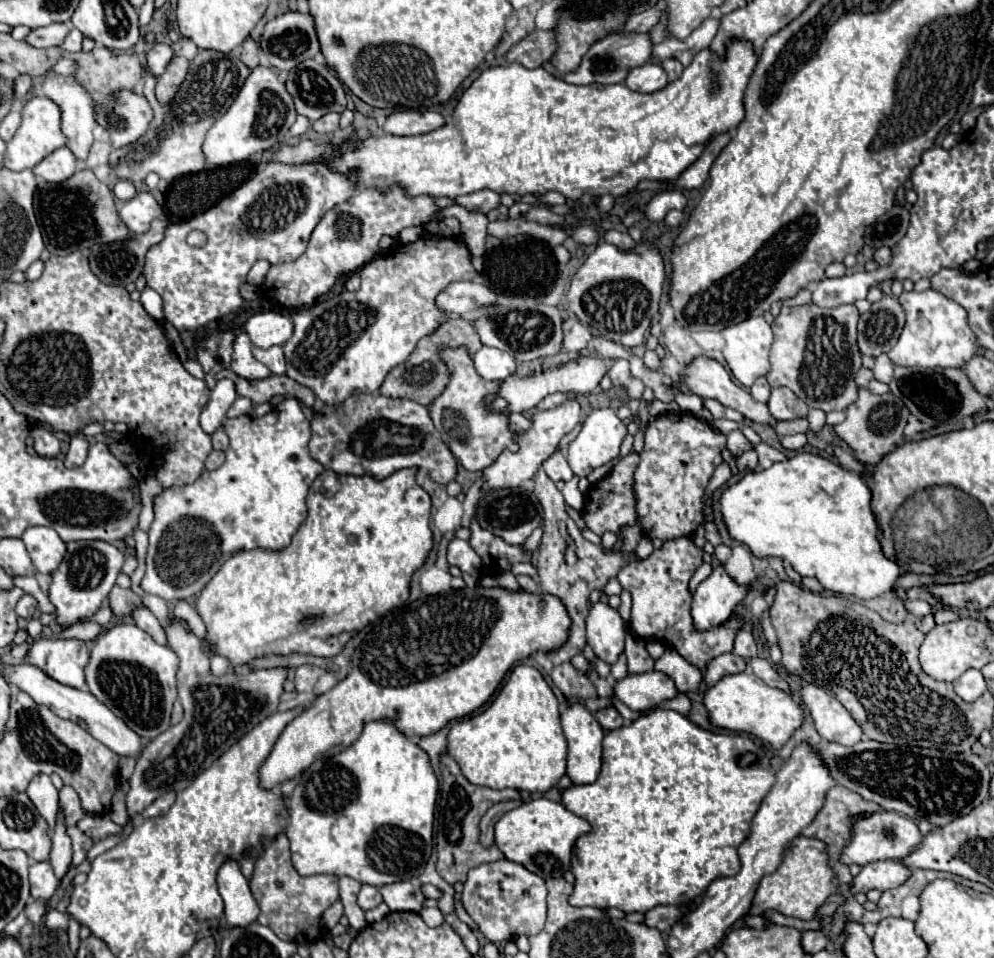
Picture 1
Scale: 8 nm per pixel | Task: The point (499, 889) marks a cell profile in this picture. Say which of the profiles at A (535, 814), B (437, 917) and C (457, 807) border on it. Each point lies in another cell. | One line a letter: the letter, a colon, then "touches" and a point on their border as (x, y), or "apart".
A: touches (525, 867)
B: apart
C: touches (480, 865)

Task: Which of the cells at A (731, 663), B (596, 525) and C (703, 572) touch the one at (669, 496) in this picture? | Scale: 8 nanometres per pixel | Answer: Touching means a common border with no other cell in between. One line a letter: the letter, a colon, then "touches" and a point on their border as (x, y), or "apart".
A: apart
B: touches (633, 490)
C: apart

